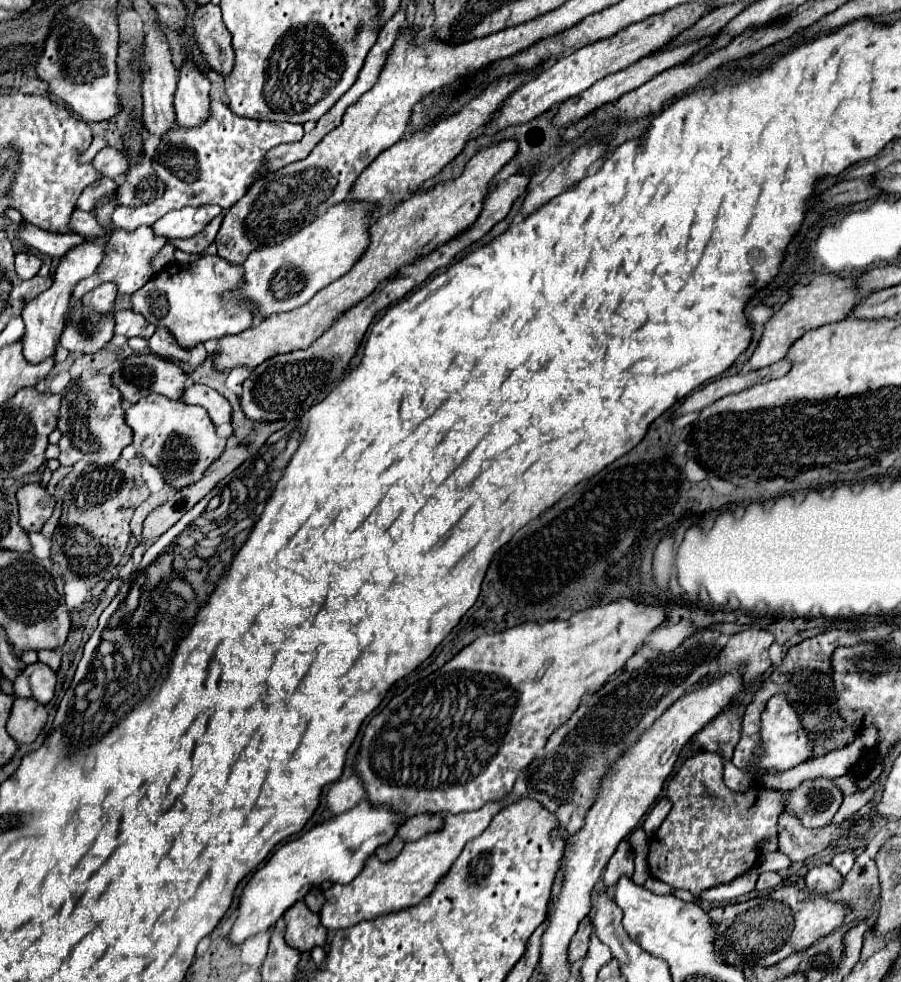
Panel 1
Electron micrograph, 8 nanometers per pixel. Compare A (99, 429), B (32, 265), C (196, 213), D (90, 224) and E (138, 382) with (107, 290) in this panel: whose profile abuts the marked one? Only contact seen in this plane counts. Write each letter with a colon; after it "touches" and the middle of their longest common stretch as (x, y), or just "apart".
A: apart
B: apart
C: apart
D: apart
E: apart

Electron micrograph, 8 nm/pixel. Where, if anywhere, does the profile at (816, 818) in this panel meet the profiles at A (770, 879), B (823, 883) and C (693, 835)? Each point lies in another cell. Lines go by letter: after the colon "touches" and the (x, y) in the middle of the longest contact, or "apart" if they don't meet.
A: apart
B: apart
C: touches (784, 801)

